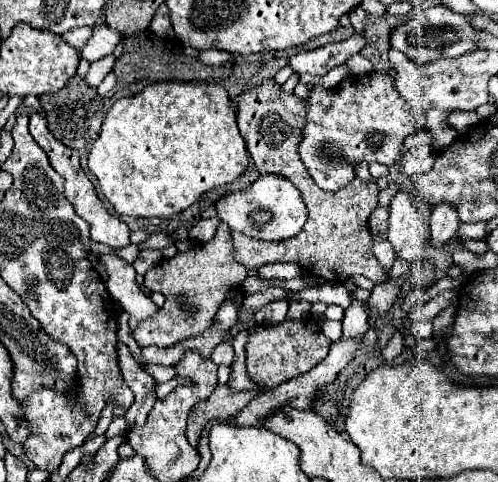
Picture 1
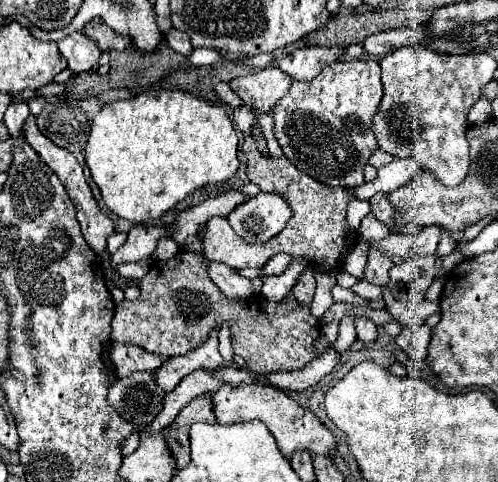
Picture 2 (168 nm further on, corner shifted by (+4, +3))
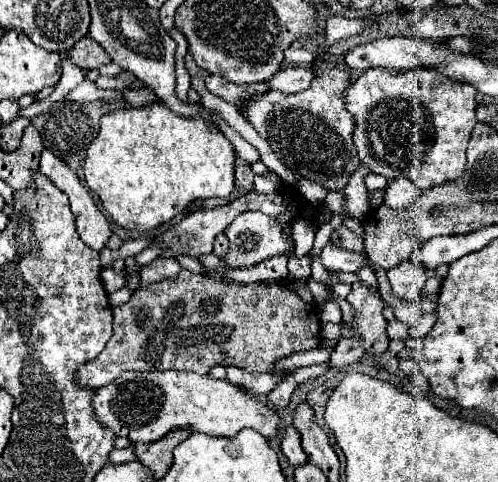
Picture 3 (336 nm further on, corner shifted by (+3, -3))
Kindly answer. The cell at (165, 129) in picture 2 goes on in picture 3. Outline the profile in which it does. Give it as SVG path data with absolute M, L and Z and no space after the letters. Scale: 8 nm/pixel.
M152 104L152 106L146 106L146 108L122 108L122 110L116 110L116 112L110 112L110 114L104 114L102 120L100 120L100 132L96 136L96 140L88 146L86 150L86 160L84 160L84 176L86 176L86 184L88 188L98 194L102 206L106 208L106 212L110 214L110 218L114 220L116 226L122 226L122 228L128 228L128 230L152 230L152 228L158 228L166 222L170 222L176 214L180 214L192 200L198 200L198 198L212 198L212 196L220 196L220 198L228 198L230 192L234 190L234 148L230 144L230 140L214 126L208 126L208 122L204 122L202 118L182 118L182 116L176 116L174 112L170 112L164 104Z

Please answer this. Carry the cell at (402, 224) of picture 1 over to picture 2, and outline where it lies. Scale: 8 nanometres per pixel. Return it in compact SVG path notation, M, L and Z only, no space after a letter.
M371 246L369 248L369 262L365 268L365 280L377 286L385 286L389 282L389 270L393 268L393 256L389 256L387 252Z

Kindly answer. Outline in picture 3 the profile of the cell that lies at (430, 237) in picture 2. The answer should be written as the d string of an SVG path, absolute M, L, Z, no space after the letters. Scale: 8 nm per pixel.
M404 260L400 266L388 270L388 280L392 286L392 294L396 298L402 298L412 306L420 306L420 292L428 280L428 272L424 266L418 266L412 260Z

